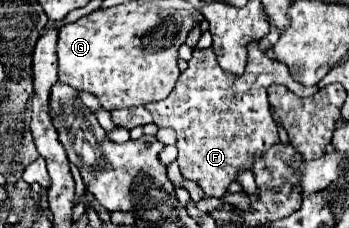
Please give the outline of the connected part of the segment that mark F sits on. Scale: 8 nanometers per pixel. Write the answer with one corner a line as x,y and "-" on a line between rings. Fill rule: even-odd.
258,41
248,45
248,63
242,75
224,71
218,65
214,47
194,49
188,69
180,73
176,87
166,99
134,109
114,109
110,115
118,127
126,129
146,123
172,127
178,135
178,165
184,179
200,183
208,197
222,197
228,191
228,185
236,181
238,173
246,169
250,171
254,159
278,143
278,125
272,119
266,97
266,89
272,83
282,83
288,89
296,89
300,97
318,93
318,87
304,87
296,83
286,65
272,61
260,51

